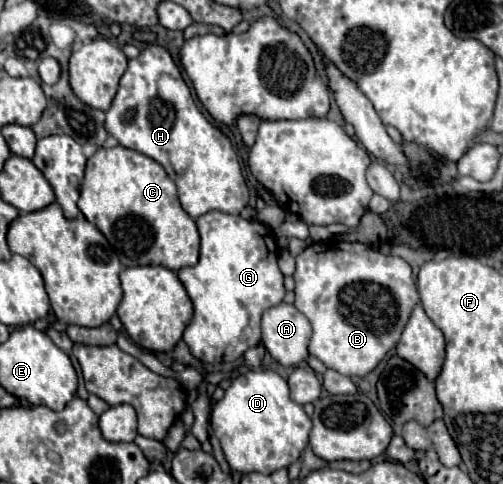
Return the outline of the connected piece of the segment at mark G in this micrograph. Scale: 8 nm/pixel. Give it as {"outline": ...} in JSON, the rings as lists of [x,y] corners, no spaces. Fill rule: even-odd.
{"outline":[[[225,212],[199,216],[197,228],[201,234],[199,262],[179,270],[179,280],[195,308],[183,342],[201,362],[233,362],[241,358],[247,348],[261,342],[263,312],[281,304],[285,296],[283,274],[277,266],[277,238],[269,226]]]}

